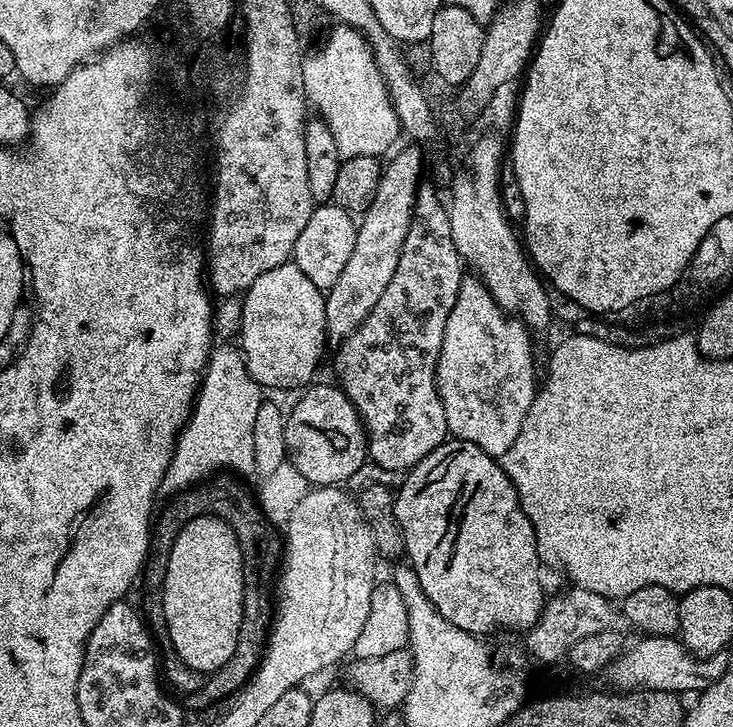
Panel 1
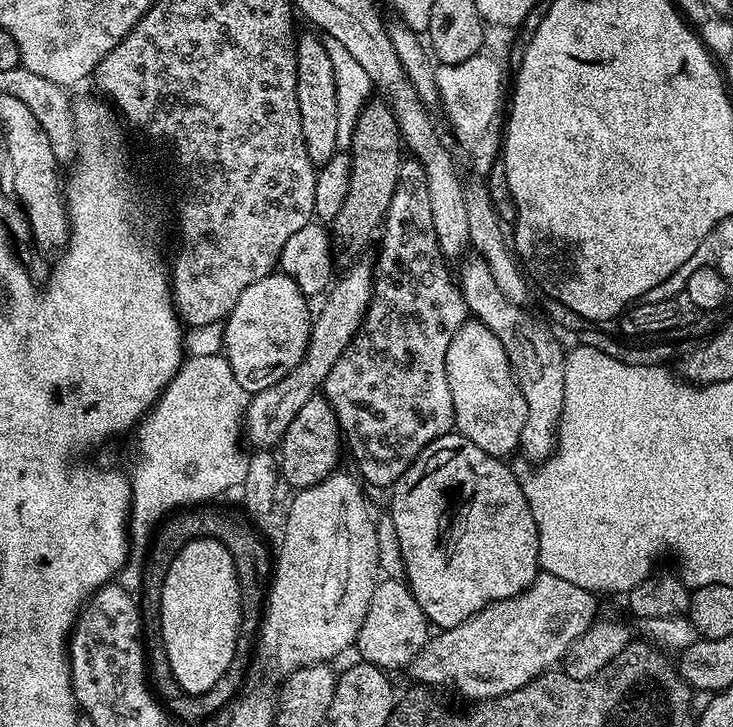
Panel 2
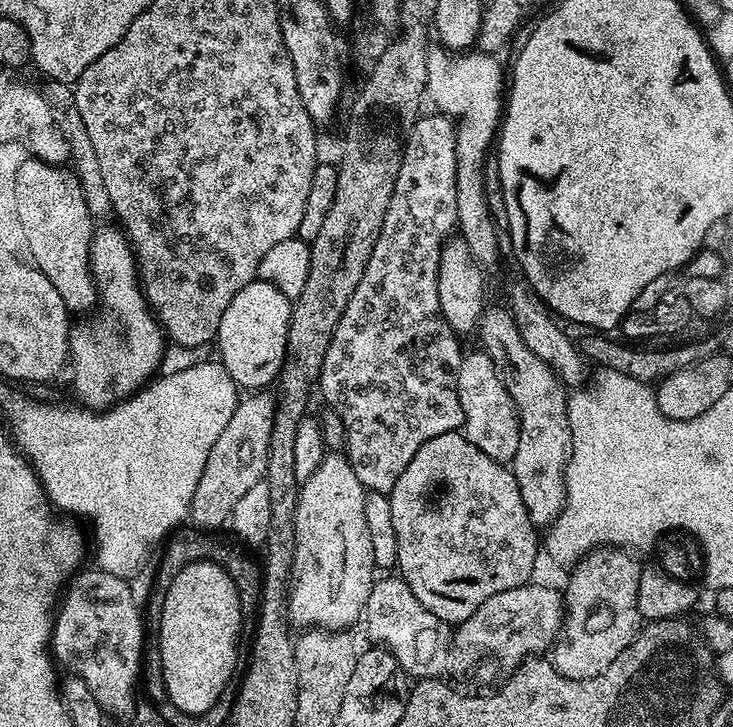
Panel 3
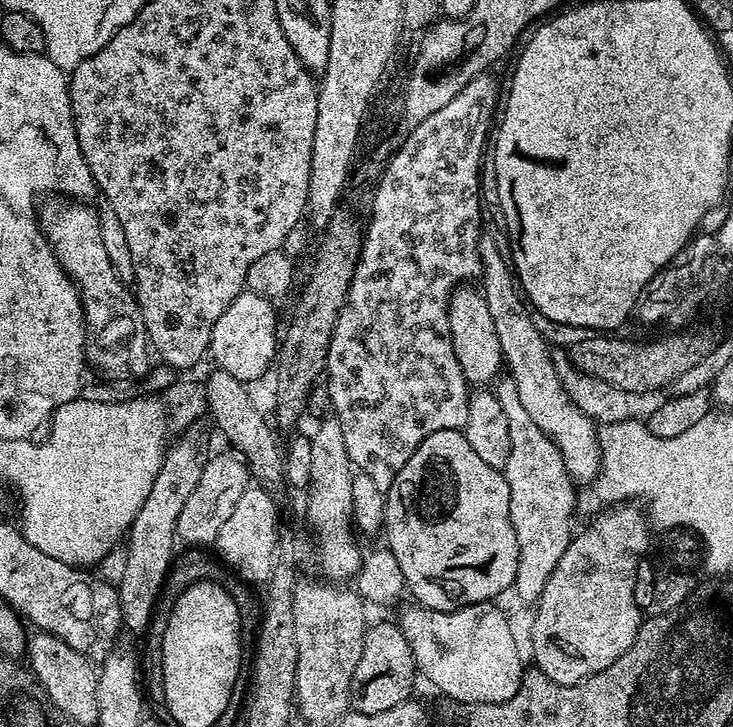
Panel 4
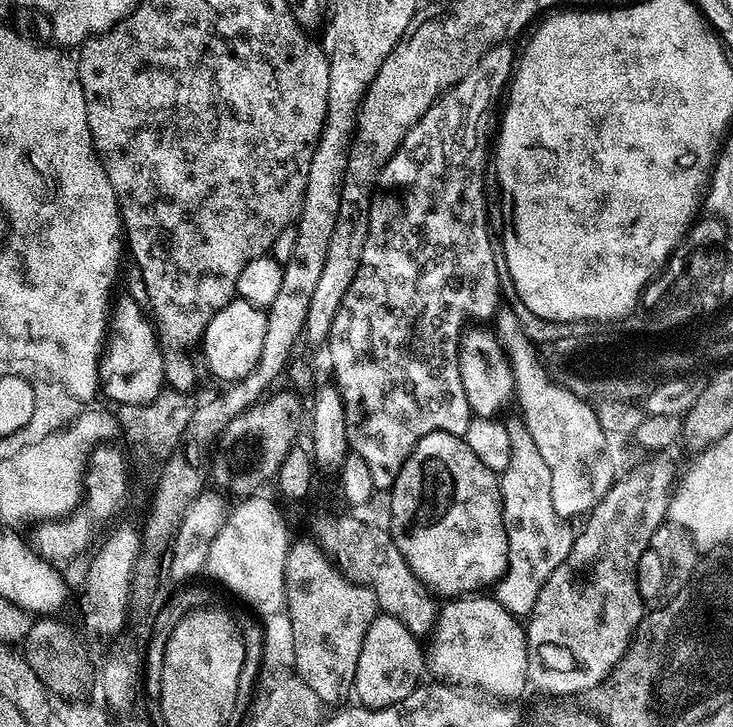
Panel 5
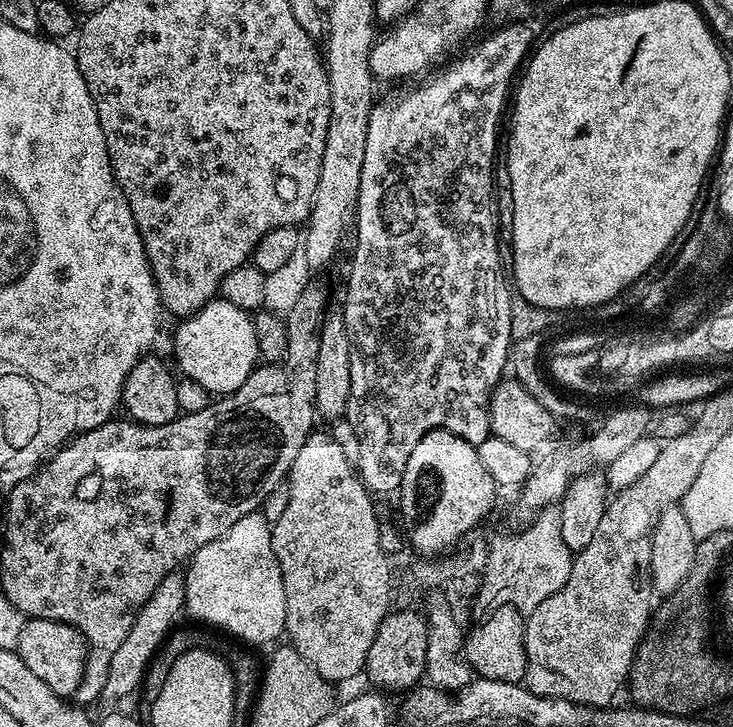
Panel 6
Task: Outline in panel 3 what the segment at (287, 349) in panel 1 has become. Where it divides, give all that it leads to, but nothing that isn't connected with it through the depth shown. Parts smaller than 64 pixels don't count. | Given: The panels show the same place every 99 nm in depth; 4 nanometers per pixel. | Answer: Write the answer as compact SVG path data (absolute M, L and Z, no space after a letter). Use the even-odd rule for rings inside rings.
M262 279L251 280L245 288L234 294L222 322L218 326L215 347L220 347L219 363L234 378L237 389L264 390L268 383L280 375L286 354L286 338L290 330L293 301L282 290L270 286Z

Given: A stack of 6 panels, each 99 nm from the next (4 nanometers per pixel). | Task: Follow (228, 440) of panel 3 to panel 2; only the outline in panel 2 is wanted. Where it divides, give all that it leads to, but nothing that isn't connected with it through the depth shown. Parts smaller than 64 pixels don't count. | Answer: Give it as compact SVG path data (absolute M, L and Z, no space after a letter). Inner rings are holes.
M356 264L344 277L337 279L332 287L329 287L323 297L324 305L320 312L315 313L312 321L312 333L306 346L306 354L282 382L274 382L274 386L266 386L266 390L255 393L249 399L248 409L244 415L243 435L256 450L268 450L279 445L284 439L290 422L294 422L294 414L310 402L312 396L317 395L323 389L324 379L334 370L334 362L342 358L342 350L350 346L350 342L356 336L356 331L362 326L364 316L372 301L372 285L374 272L371 267L364 264Z

